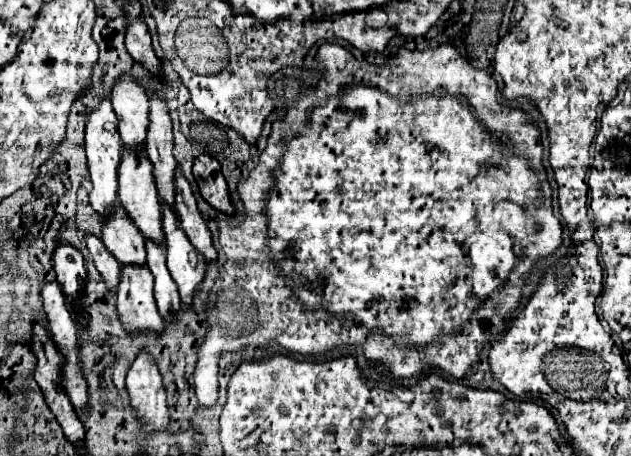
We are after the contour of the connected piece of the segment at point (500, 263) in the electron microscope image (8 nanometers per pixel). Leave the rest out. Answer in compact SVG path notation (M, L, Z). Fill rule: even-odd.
M323 44L323 46L321 46L321 48L319 48L319 54L317 54L317 62L321 62L321 64L325 64L325 70L327 70L327 72L325 72L325 76L323 76L323 78L321 78L321 80L319 80L319 86L317 86L317 88L315 88L315 90L307 90L307 94L305 94L305 96L301 96L301 98L299 98L299 100L297 100L297 102L293 102L293 106L291 106L291 108L289 108L289 110L287 110L287 116L285 116L285 120L283 120L283 122L275 122L275 124L273 124L273 132L271 132L271 134L269 134L269 146L267 146L267 148L265 148L265 150L263 150L263 154L261 154L261 158L259 158L259 164L257 164L257 168L255 168L255 170L253 170L253 172L251 172L251 174L249 174L249 178L245 178L245 180L241 180L241 182L239 182L239 196L241 196L241 200L243 200L243 204L245 204L245 210L247 210L247 216L245 216L245 220L243 220L243 222L241 222L241 226L237 226L237 228L233 228L233 226L229 226L229 224L225 224L225 222L219 222L219 230L221 230L221 238L219 238L219 240L221 240L221 248L223 248L223 252L225 252L225 254L227 254L227 258L229 258L229 260L227 260L227 262L225 262L225 264L223 264L223 268L221 268L221 278L219 278L219 280L217 280L217 282L215 282L215 286L213 286L213 298L211 298L211 300L209 300L209 302L211 302L211 306L209 306L209 310L207 310L207 318L209 318L209 320L207 320L207 322L209 322L209 326L211 326L211 330L209 330L209 332L207 332L207 336L205 336L205 342L203 342L203 344L201 344L201 348L199 348L199 362L197 362L197 368L195 368L195 390L197 390L197 400L199 400L199 406L203 406L203 408L211 408L211 406L215 406L215 404L217 404L217 398L219 398L219 382L217 382L217 374L219 374L219 370L217 370L217 362L219 362L219 356L221 356L221 352L235 352L235 350L239 350L239 348L245 348L245 346L257 346L257 348L267 348L267 346L269 346L269 344L277 344L277 346L281 346L281 348L285 348L285 350L291 350L291 352L299 352L299 354L321 354L321 352L327 352L327 350L331 350L331 348L333 348L333 346L335 346L335 344L339 344L339 342L351 342L351 344L355 344L355 342L359 342L359 344L363 344L363 350L365 350L365 356L367 356L367 358L373 358L373 360L379 360L379 362L383 362L383 364L387 364L387 362L385 362L385 360L393 360L393 356L397 356L397 358L399 358L399 356L401 356L401 354L403 354L403 356L401 356L401 358L403 358L403 360L401 360L401 358L399 358L399 360L397 360L397 362L401 362L401 366L397 366L397 370L393 370L393 368L391 368L391 366L389 366L389 370L391 370L391 372L393 372L393 376L397 376L397 378L407 378L407 376L413 376L413 374L415 374L415 372L419 372L419 370L421 370L421 368L423 368L423 366L431 366L431 368L441 368L441 370L445 370L445 372L447 372L447 374L451 374L451 376L455 376L455 378L463 378L463 376L465 376L465 372L467 372L467 370L469 370L469 368L471 368L471 364L473 364L473 362L477 362L477 360L479 360L479 344L481 344L481 342L485 342L485 340L487 340L487 332L485 332L485 324L487 324L487 318L485 318L485 312L491 312L491 314L493 314L493 316L495 316L495 314L497 314L497 316L499 316L499 314L503 314L503 312L507 312L507 310L515 310L515 306L517 306L517 302L519 302L519 298L521 298L521 286L523 286L523 274L527 274L527 272L513 272L513 274L511 274L511 280L507 280L507 276L509 276L509 272L511 272L511 270L513 270L513 266L515 266L515 264L517 264L517 262L519 262L519 258L521 258L521 252L523 252L523 260L531 260L531 262L535 262L535 260L539 260L539 258L543 258L543 256L549 256L549 254L551 254L551 252L555 252L555 250L557 250L557 248L559 248L559 246L561 246L561 236L563 236L563 230L561 230L561 222L559 222L559 220L557 220L557 218L555 218L555 216L553 216L553 210L551 210L551 186L549 186L549 182L547 182L547 176L545 176L545 168L543 168L543 166L541 166L541 152L543 152L543 148L541 148L541 146L539 146L539 130L537 130L537 128L535 128L535 126L533 126L533 124L529 124L529 122L527 122L527 114L525 114L525 112L523 112L523 110L513 110L513 108L511 108L511 110L505 110L505 106L503 106L503 104L501 104L501 102L499 102L499 100L497 100L497 82L495 82L495 80L493 80L493 78L491 78L491 76L489 76L489 74L487 74L487 72L481 72L481 70L477 70L477 68L473 68L473 66L471 66L471 64L469 64L469 62L467 62L467 60L465 60L465 58L463 58L463 56L461 56L461 54L459 54L459 52L457 52L457 48L453 48L453 46L439 46L439 48L435 48L435 50L425 50L425 52L411 52L411 50L405 50L405 48L401 48L401 50L399 50L399 54L397 54L397 56L395 56L395 58L393 58L393 62L391 62L391 64L387 64L387 66L373 66L373 64L367 64L367 62L361 62L361 64L359 64L359 62L357 62L357 60L355 60L355 58L353 58L353 56L351 56L351 52L349 52L349 50L345 50L345 48L343 48L343 46L339 46L339 44ZM403 90L413 90L413 96L415 96L415 98L413 98L413 100L411 100L411 102L403 102L403 100L401 100L401 98L391 98L391 96L389 96L389 94L393 94L393 96L401 96L401 94L403 94ZM323 100L327 100L327 104L325 104L325 106L323 106L323 108L315 108L315 110L313 110L313 108L314 108L314 107L318 107L318 106L321 106L321 105L322 105L322 104L321 104L321 103L319 103L319 102L323 102ZM461 102L465 102L465 104L467 104L467 106L469 106L469 108L471 108L471 110L473 110L473 112L475 112L475 114L477 114L477 116L479 116L479 120L481 120L481 122L485 122L485 126L487 126L487 128L489 128L489 130L487 130L487 128L485 128L485 126L483 126L483 124L481 124L481 122L479 122L479 120L477 120L477 118L473 118L473 112L471 112L471 110L469 110L469 108L467 108L467 106L465 106L465 104L461 104ZM489 132L491 132L491 134L507 134L507 138L509 138L509 140L511 140L511 142L513 142L513 144L511 144L511 148L517 148L517 150L523 150L523 154L525 154L525 158L529 158L529 162L527 162L527 160L525 160L525 158L523 158L523 156L519 156L519 154L515 154L515 152L511 152L511 150L509 150L509 148L507 148L507 146L505 146L505 144L499 144L499 142L497 142L497 138L495 138L495 136L491 136L491 134L489 134ZM265 198L269 198L269 200L267 200L267 220L269 220L269 236L267 236L267 222L265 222ZM529 204L541 204L541 206L539 206L539 208L537 208L537 210L533 210L533 216L535 216L535 218L537 218L537 226L535 226L535 222L533 222L533 216L531 216L531 214L529 214L529 212L527 212L527 206L529 206ZM269 248L271 248L271 252L273 252L273 256L275 256L275 260L277 260L277 264L279 264L279 266L281 266L281 270L283 270L283 274L285 274L285 276L287 276L287 282L289 282L289 284L291 284L291 288L293 288L293 290L289 290L289 284L287 284L287 282L285 282L285 276L283 276L283 274L281 274L281 270L277 270L277 266L273 266L273 258L269 258ZM315 308L325 308L325 310L327 310L327 312L331 312L331 314L337 314L337 316L349 316L349 318L355 318L355 322L357 322L357 324L363 324L363 326L367 326L367 328L369 328L369 330L373 330L373 332L381 332L381 334L385 334L385 336L389 336L389 338L393 338L393 340L399 340L399 342L389 342L389 338L381 338L381 334L373 334L373 332L367 332L367 330L361 330L361 328L359 328L359 326L355 326L355 324L351 324L351 326L349 326L349 324L347 324L347 320L343 320L343 318L337 318L337 316L331 316L331 314L325 314L325 310L315 310ZM403 342L405 342L405 344L419 344L419 346L411 346L411 348L409 348L409 346L405 346L405 350L401 350L401 344L403 344Z

